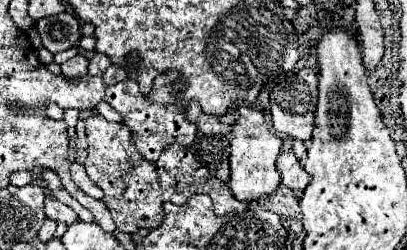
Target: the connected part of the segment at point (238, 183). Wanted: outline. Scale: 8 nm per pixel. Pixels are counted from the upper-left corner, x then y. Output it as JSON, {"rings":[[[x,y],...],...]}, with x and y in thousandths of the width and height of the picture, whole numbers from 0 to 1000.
{"rings":[[[607,420],[587,428],[587,476],[572,508],[572,540],[577,548],[568,564],[568,628],[563,628],[563,668],[568,668],[563,756],[587,804],[631,804],[646,780],[666,780],[690,732],[690,708],[676,676],[676,644],[695,564],[686,556],[686,540],[661,524],[646,452]]]}

